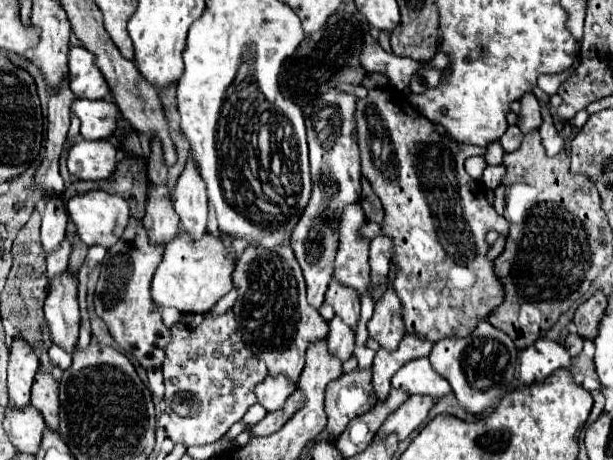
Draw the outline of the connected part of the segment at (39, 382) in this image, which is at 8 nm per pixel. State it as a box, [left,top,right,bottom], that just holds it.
[31,369,59,429]

